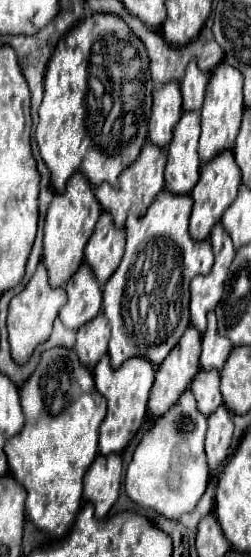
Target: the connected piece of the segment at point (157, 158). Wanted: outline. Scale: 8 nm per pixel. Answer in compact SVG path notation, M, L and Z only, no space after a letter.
M147 141L145 147L143 147L143 153L139 155L139 159L121 173L119 189L113 189L109 183L103 183L103 185L95 187L95 195L97 195L103 211L111 213L115 227L125 227L125 219L127 219L131 209L137 209L139 213L147 211L147 205L151 205L151 201L155 201L155 197L165 187L165 179L163 179L165 165L167 165L167 153L163 149L157 149L155 145L151 145Z

